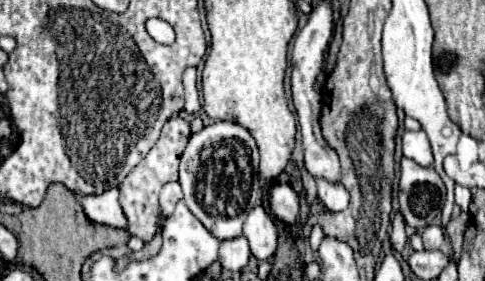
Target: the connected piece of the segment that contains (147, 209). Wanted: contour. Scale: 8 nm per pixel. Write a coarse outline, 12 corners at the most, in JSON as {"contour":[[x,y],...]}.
{"contour":[[171,117],[119,185],[127,231],[151,241],[159,191],[177,181],[189,123]]}

